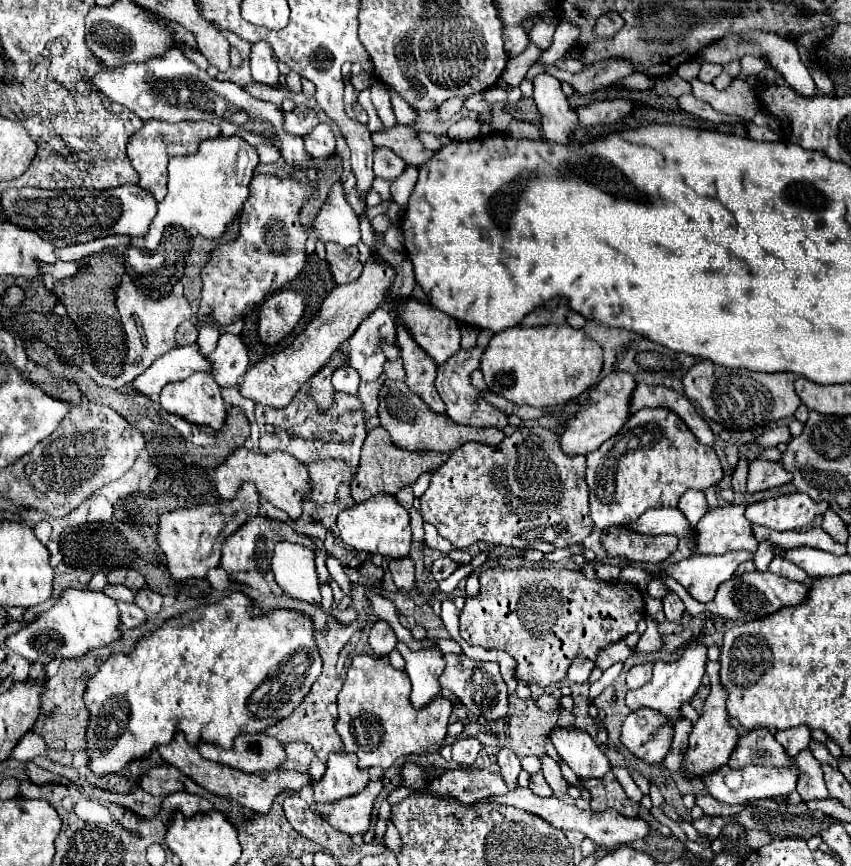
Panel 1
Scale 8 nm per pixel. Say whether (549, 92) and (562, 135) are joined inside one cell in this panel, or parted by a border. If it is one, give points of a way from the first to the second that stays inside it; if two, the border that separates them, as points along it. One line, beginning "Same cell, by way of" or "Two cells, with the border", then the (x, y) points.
Same cell, by way of (555, 114)

